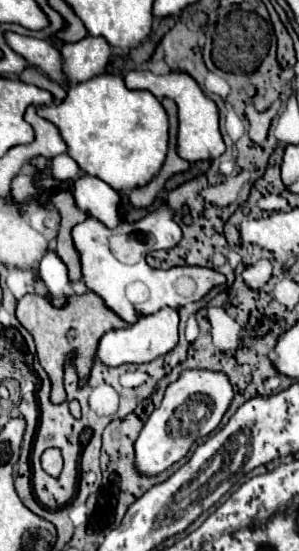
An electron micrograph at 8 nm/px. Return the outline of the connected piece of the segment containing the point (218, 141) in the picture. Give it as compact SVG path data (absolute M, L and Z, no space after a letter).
M130 71L124 77L124 83L128 89L146 89L158 99L170 97L178 105L178 155L190 163L194 161L212 161L220 157L226 149L220 129L218 129L218 107L216 103L204 95L204 91L198 87L198 83L188 73L172 71L168 75L154 75L150 71Z

